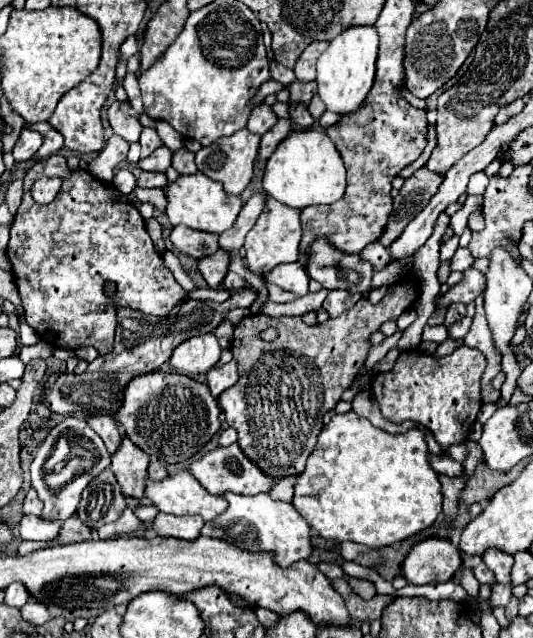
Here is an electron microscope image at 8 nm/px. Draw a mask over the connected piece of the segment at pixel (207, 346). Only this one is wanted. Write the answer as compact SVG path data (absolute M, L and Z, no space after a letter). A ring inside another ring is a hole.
M204 333L200 337L190 337L188 341L182 341L174 349L170 363L180 373L198 375L210 371L218 359L220 359L220 345L216 341L216 335Z

